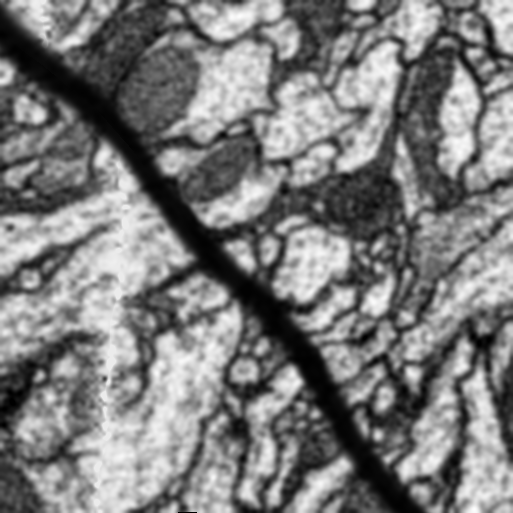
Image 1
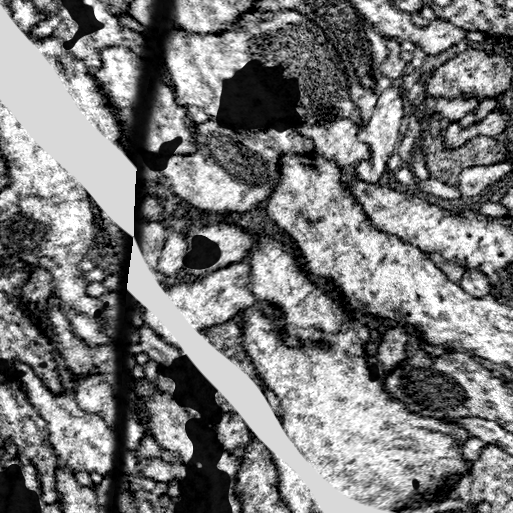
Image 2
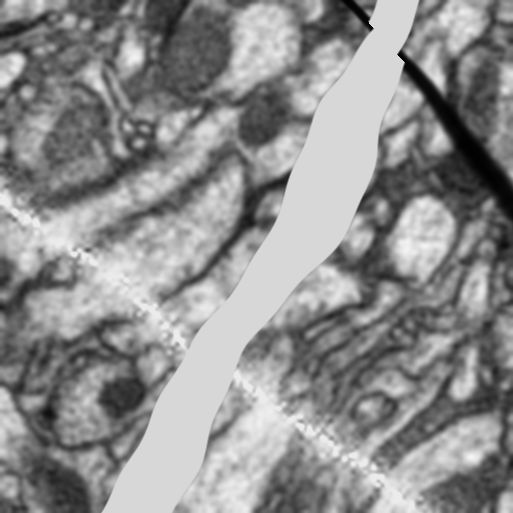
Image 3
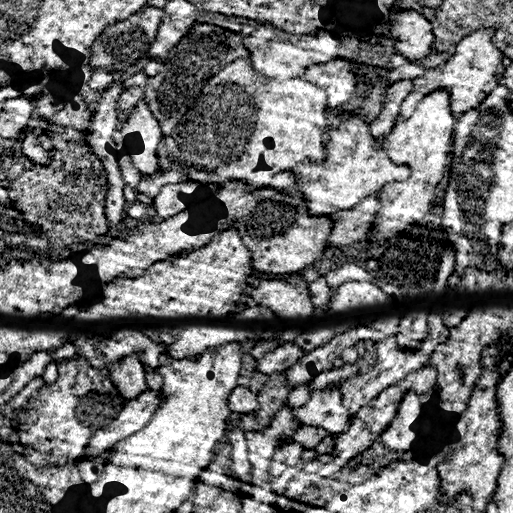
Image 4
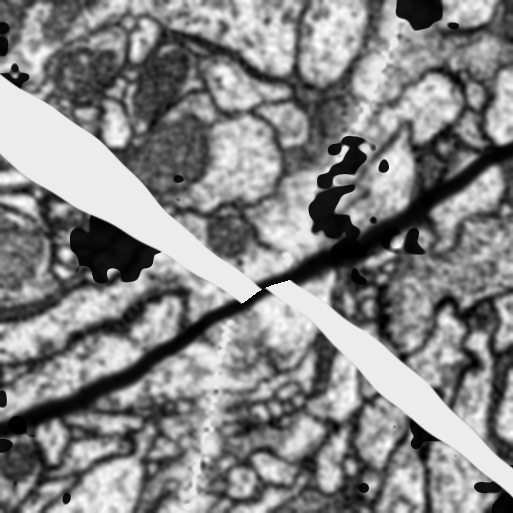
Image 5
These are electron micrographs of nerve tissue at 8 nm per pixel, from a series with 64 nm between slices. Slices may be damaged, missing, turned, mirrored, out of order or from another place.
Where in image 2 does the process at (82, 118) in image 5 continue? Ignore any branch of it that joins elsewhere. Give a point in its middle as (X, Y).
(391, 67)

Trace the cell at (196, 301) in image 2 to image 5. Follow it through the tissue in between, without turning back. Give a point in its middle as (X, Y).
(170, 363)

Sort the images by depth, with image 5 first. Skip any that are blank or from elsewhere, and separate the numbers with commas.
5, 3, 4, 1, 2

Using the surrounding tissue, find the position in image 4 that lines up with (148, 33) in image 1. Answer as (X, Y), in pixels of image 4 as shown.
(218, 56)

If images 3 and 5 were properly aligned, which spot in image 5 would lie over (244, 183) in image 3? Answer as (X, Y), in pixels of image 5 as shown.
(186, 312)

